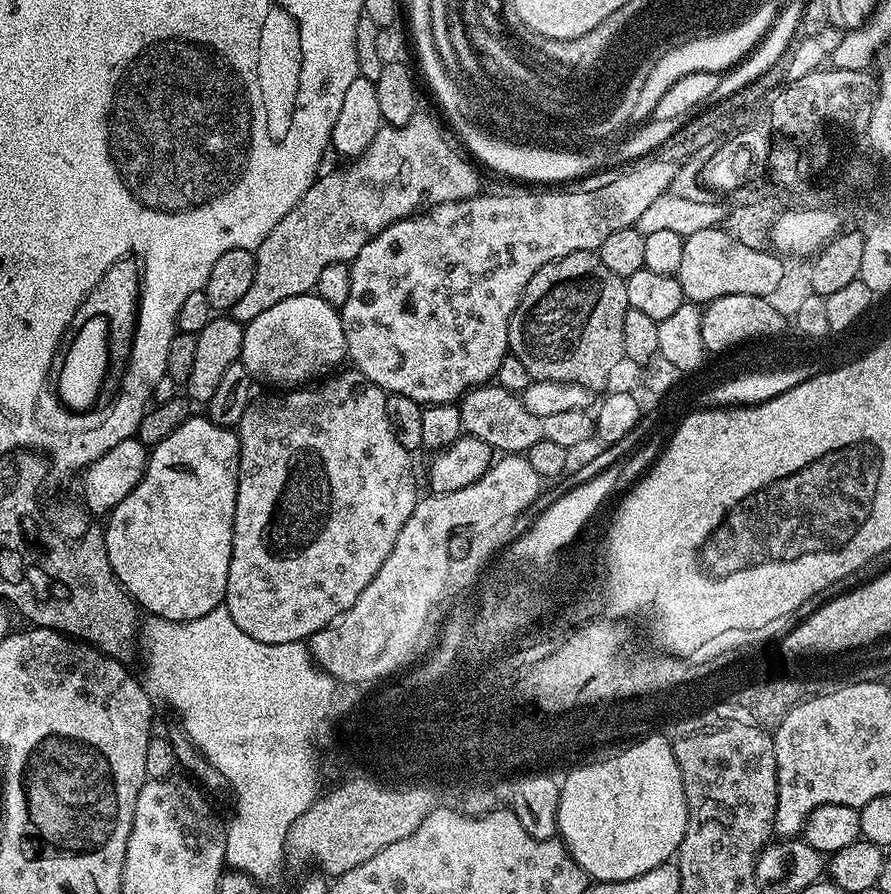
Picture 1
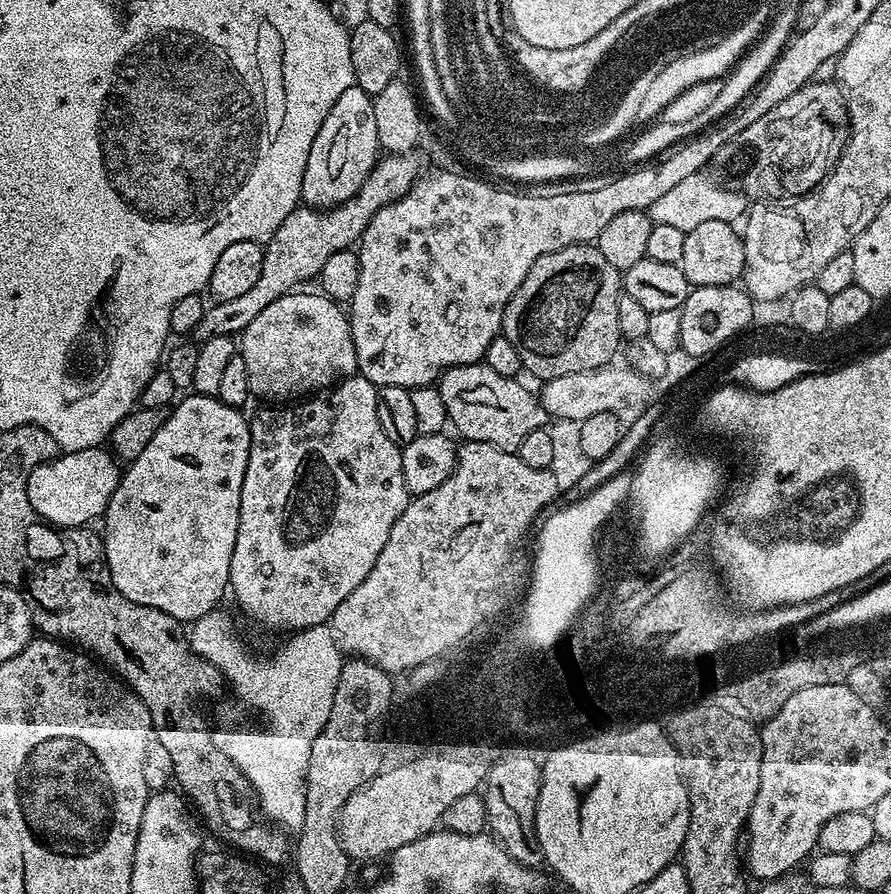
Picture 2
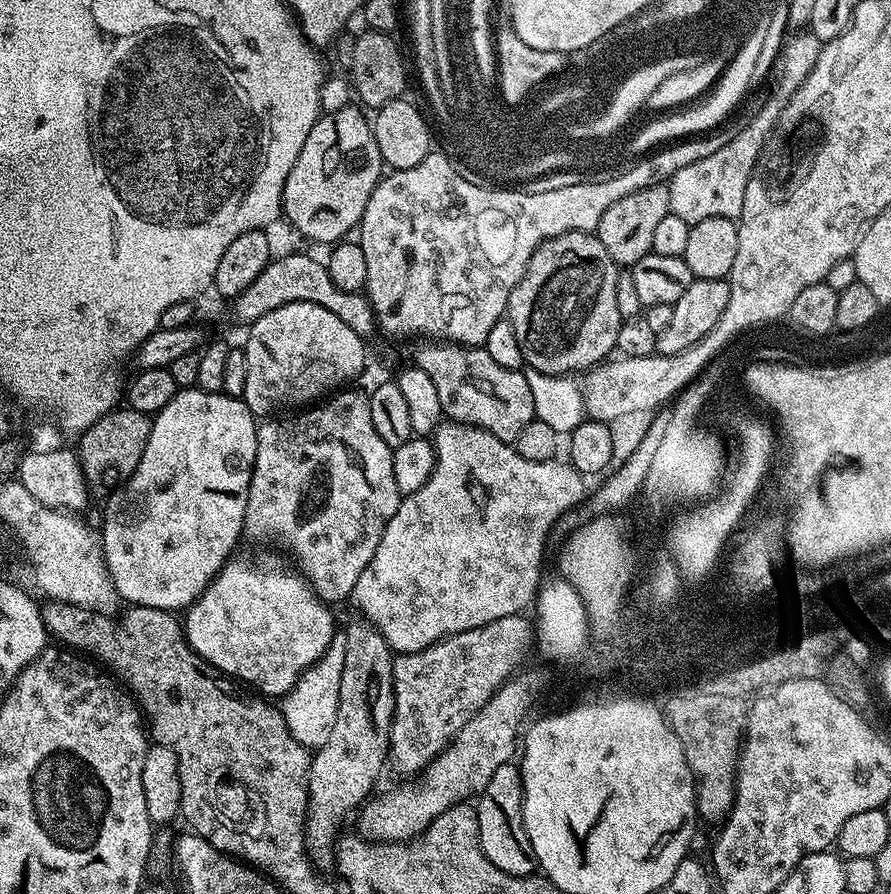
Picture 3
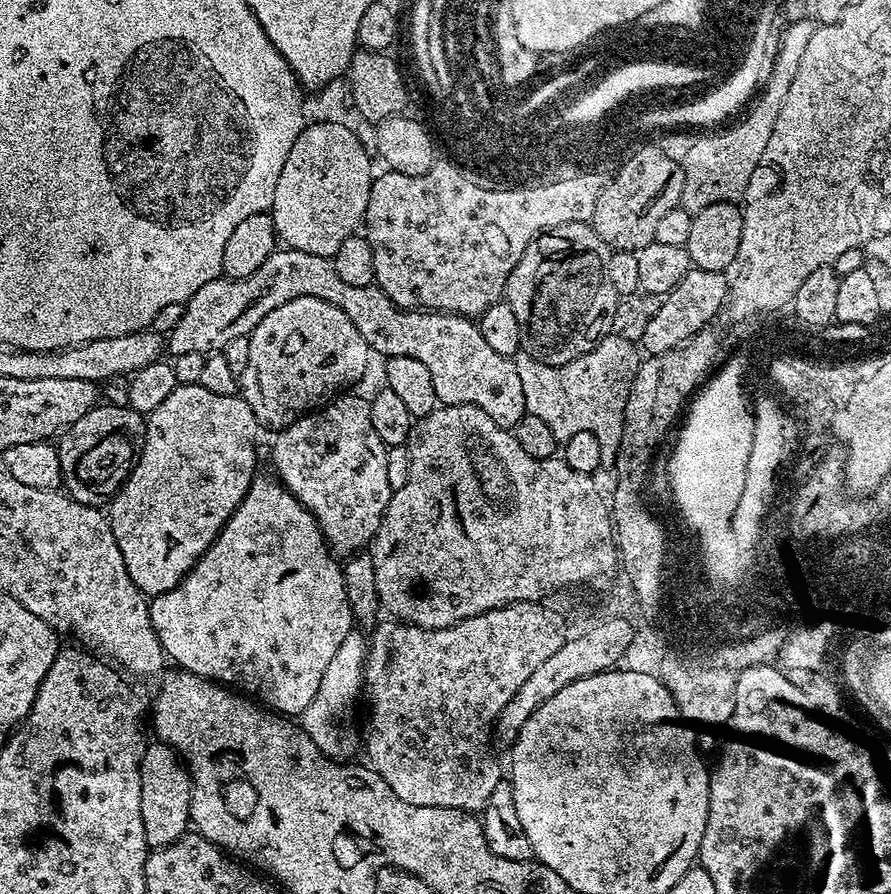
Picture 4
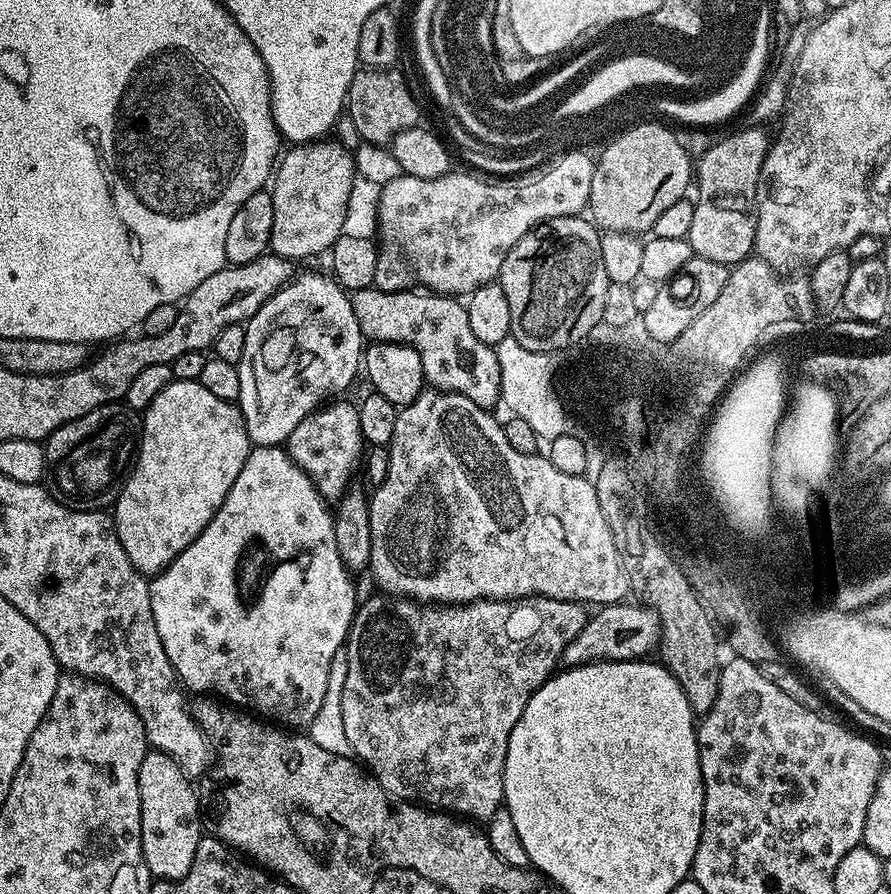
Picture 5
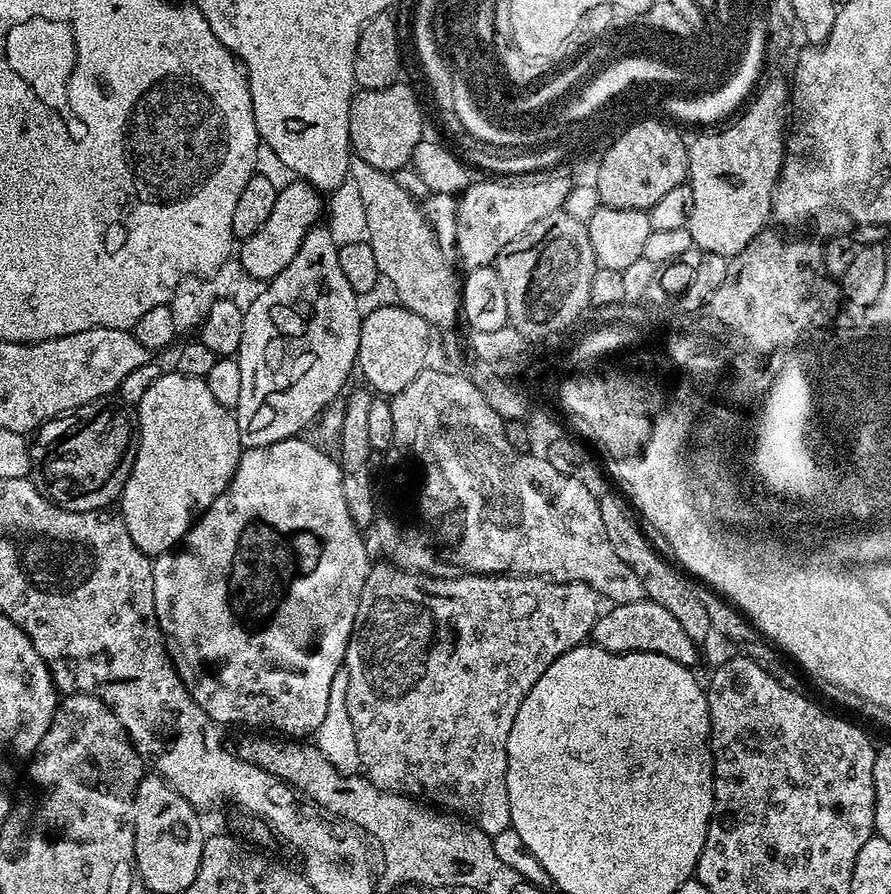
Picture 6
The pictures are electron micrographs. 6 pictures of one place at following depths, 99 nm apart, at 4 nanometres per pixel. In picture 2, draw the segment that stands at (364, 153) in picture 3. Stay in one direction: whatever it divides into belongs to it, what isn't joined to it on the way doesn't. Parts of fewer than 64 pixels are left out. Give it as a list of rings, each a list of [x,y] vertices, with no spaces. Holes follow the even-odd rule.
[[[353,86],[342,90],[330,114],[326,114],[326,122],[322,122],[322,130],[318,130],[318,138],[314,138],[314,146],[310,148],[310,158],[306,158],[306,174],[302,174],[300,198],[307,207],[317,210],[336,208],[342,202],[352,200],[354,194],[358,194],[358,190],[366,182],[372,169],[376,167],[382,149],[378,142],[378,126],[374,126],[372,101],[373,97],[368,95],[366,90]]]

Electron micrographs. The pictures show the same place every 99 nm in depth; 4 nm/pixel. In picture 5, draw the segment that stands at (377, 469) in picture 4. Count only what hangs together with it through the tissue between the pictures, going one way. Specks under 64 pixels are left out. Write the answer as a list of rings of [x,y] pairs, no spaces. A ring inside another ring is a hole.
[[[344,398],[325,403],[294,426],[294,434],[290,434],[286,442],[286,451],[288,457],[316,483],[316,489],[325,500],[339,501],[353,483],[352,475],[359,464],[361,467],[366,452],[359,407],[355,403],[347,404]]]

